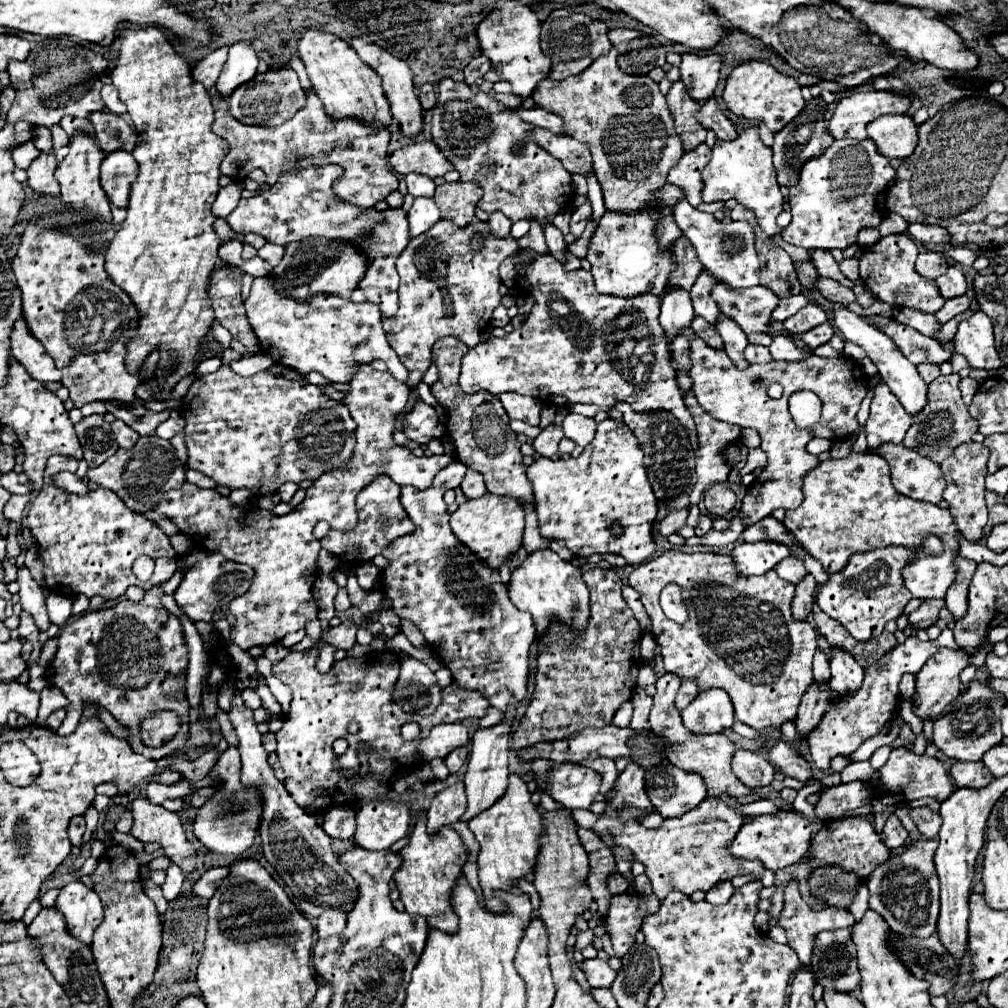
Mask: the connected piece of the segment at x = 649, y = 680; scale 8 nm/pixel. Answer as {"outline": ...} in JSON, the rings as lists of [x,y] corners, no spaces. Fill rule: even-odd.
{"outline":[[[645,665],[639,670],[636,685],[637,687],[639,686],[641,689],[644,689],[648,685],[655,684],[657,679],[658,677],[653,669],[650,666]]]}

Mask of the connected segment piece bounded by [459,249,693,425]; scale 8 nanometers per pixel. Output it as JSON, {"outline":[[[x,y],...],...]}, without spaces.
{"outline":[[[523,249],[523,253],[533,253],[533,259],[529,263],[521,263],[521,251],[511,257],[517,269],[517,287],[531,295],[535,305],[519,329],[511,331],[507,337],[492,337],[469,349],[461,361],[461,389],[465,393],[485,389],[493,395],[515,391],[519,395],[531,395],[559,407],[573,403],[613,407],[617,401],[625,401],[633,405],[635,411],[667,409],[683,425],[693,425],[693,417],[683,403],[683,393],[673,379],[671,353],[667,349],[669,343],[657,319],[661,297],[651,293],[641,293],[641,297],[601,295],[595,291],[593,275],[589,271],[565,271],[565,263],[555,259],[551,253],[539,255],[531,249]]]}

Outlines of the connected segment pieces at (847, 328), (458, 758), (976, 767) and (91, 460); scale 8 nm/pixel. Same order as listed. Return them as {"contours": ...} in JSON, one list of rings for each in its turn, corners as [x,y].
{"contours":[[[[831,303],[831,315],[833,315],[833,327],[837,329],[837,333],[843,335],[843,339],[863,347],[867,351],[867,357],[877,365],[881,379],[889,385],[889,389],[893,391],[893,395],[901,401],[901,405],[905,407],[905,411],[909,415],[919,413],[925,405],[927,405],[927,383],[921,379],[921,375],[917,373],[917,367],[897,349],[897,345],[893,345],[893,341],[879,331],[877,327],[873,327],[871,323],[867,323],[861,315],[853,313],[847,309],[847,305],[841,303]]],[[[457,747],[455,751],[451,751],[447,757],[445,757],[445,765],[449,769],[449,773],[459,773],[461,767],[467,763],[467,749],[465,747]]],[[[955,761],[949,769],[949,775],[957,783],[957,787],[971,789],[981,789],[993,779],[993,775],[985,769],[983,761]]],[[[101,415],[83,417],[75,425],[75,431],[89,467],[101,465],[107,457],[111,457],[117,451],[117,443],[113,439],[109,423],[105,423]]]]}

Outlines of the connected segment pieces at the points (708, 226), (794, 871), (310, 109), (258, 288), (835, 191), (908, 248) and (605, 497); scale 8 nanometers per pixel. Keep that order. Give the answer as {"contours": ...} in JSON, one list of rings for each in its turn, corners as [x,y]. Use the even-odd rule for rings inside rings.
{"contours":[[[[681,201],[675,205],[673,217],[679,225],[679,229],[689,237],[693,247],[697,249],[699,261],[703,267],[719,277],[723,283],[729,283],[731,287],[755,287],[759,283],[759,259],[753,247],[753,229],[745,221],[717,221],[715,215],[701,213],[699,209],[691,207],[687,201]]],[[[855,817],[855,819],[841,819],[841,821],[829,821],[823,823],[821,831],[813,837],[811,849],[809,849],[809,861],[797,861],[797,865],[789,865],[785,869],[775,871],[775,893],[771,897],[771,909],[769,915],[777,917],[784,906],[784,888],[787,881],[799,879],[805,881],[813,869],[823,865],[837,865],[839,869],[845,869],[849,873],[857,873],[857,877],[869,877],[877,865],[883,865],[891,857],[891,849],[879,839],[875,829],[871,827],[867,817]]],[[[307,89],[305,97],[305,109],[299,109],[295,117],[281,127],[243,125],[231,115],[215,119],[213,133],[225,137],[231,147],[221,163],[221,173],[229,175],[231,179],[243,179],[243,171],[260,168],[266,175],[267,184],[272,186],[284,171],[285,157],[289,153],[298,153],[302,156],[297,163],[299,169],[321,167],[329,163],[341,165],[345,169],[345,175],[335,181],[335,195],[361,209],[373,207],[377,201],[385,199],[391,191],[395,191],[397,177],[387,167],[389,129],[379,129],[377,125],[369,125],[367,121],[361,121],[357,117],[329,117],[315,89]]],[[[257,277],[253,279],[251,293],[245,301],[245,311],[261,351],[277,365],[285,365],[299,373],[319,371],[329,381],[345,383],[353,375],[357,363],[383,359],[393,377],[407,383],[409,371],[391,349],[381,327],[381,313],[373,303],[351,303],[349,299],[333,295],[315,295],[307,301],[295,301],[281,297],[275,291],[271,277]]],[[[873,139],[833,141],[825,155],[801,165],[797,185],[789,187],[793,221],[781,231],[783,241],[803,249],[845,249],[857,243],[861,229],[879,227],[887,215],[885,189],[891,179],[895,179],[895,169],[877,153]]],[[[893,233],[893,235],[881,237],[875,245],[865,247],[865,251],[859,259],[859,277],[877,295],[879,301],[885,301],[889,305],[915,307],[925,313],[935,313],[941,309],[945,299],[941,297],[937,283],[933,279],[921,277],[915,271],[917,253],[919,253],[917,243],[913,239],[909,239],[909,235],[905,235],[905,233]]],[[[601,421],[595,439],[577,459],[535,459],[527,467],[527,479],[533,487],[535,513],[543,537],[563,539],[567,549],[579,557],[615,553],[625,557],[629,565],[641,565],[653,555],[657,499],[647,481],[643,453],[637,447],[637,439],[623,421]],[[613,521],[623,525],[625,533],[621,537],[609,533]]]]}

